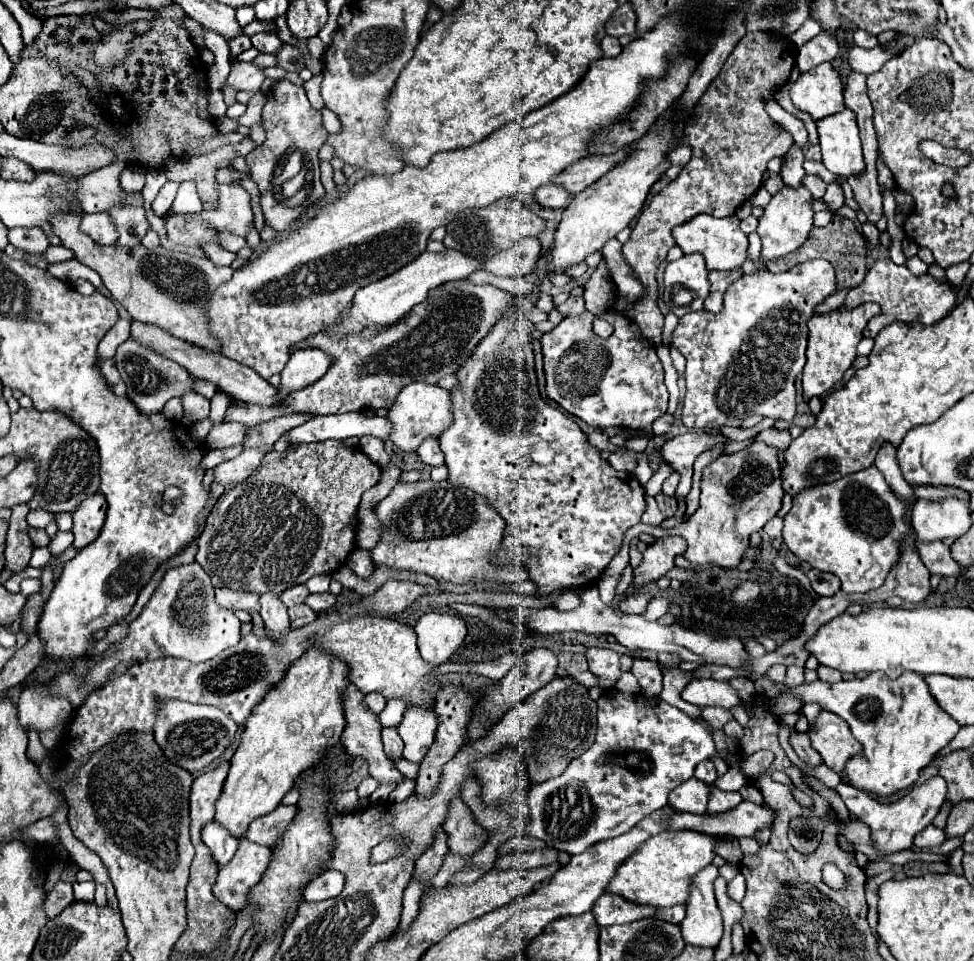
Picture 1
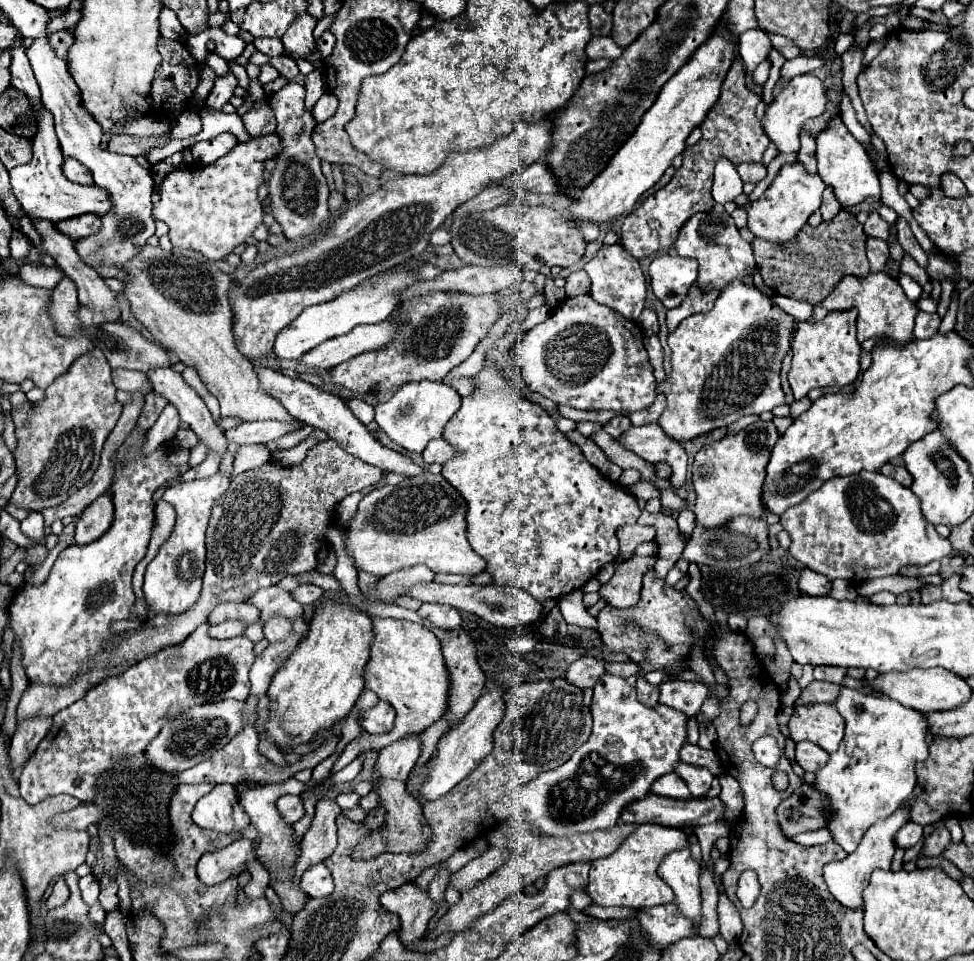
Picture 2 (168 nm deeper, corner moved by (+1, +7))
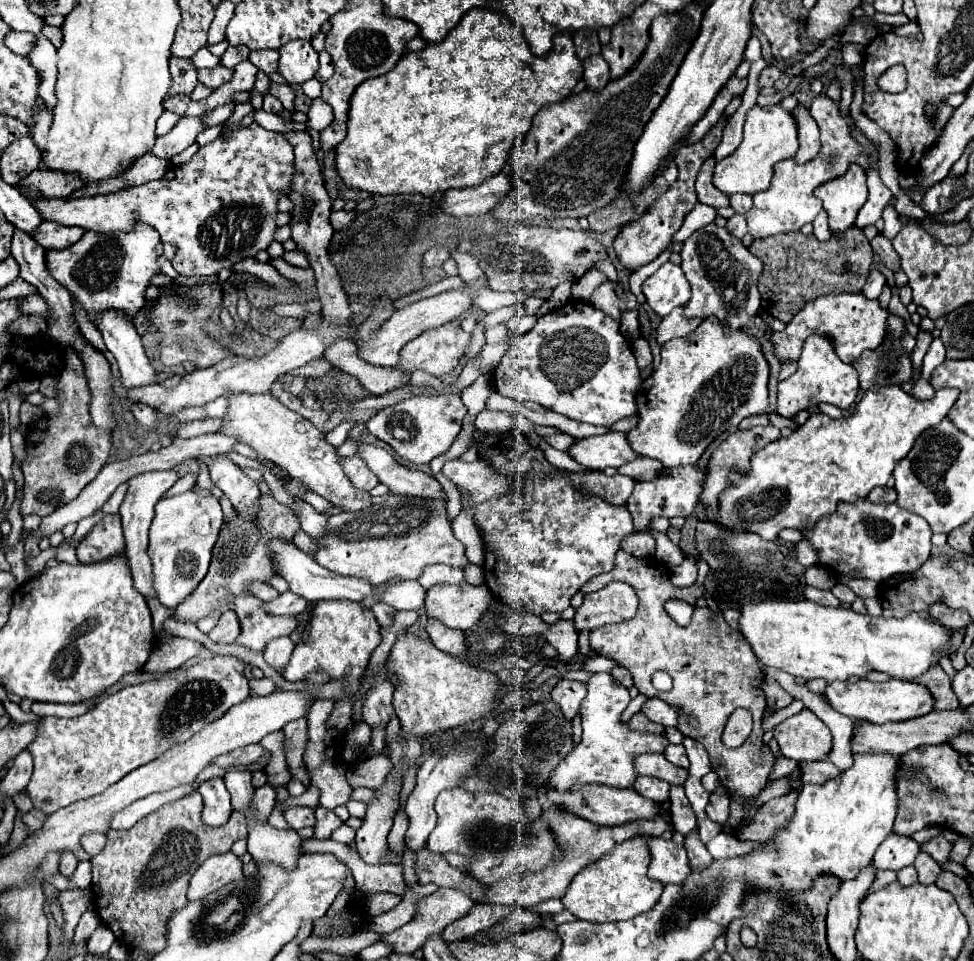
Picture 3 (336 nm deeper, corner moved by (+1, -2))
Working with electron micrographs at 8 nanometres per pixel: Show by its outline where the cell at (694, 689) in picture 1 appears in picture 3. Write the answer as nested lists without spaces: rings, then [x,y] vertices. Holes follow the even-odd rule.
[[[651,698],[643,704],[641,712],[645,712],[649,716],[649,720],[663,724],[663,726],[677,726],[679,716],[681,716],[681,708],[675,708],[671,704],[667,704],[661,698]]]

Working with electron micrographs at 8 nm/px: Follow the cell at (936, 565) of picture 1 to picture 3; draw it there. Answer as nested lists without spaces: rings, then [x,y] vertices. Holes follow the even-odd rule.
[[[869,498],[841,502],[829,516],[821,516],[813,528],[801,530],[817,552],[815,566],[839,578],[869,578],[885,582],[897,574],[917,572],[931,556],[931,528],[925,518],[901,508],[897,502],[875,504]]]

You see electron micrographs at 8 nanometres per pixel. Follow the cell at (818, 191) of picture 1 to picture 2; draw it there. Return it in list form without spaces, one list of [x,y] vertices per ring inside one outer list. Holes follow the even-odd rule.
[[[803,131],[801,133],[801,149],[797,153],[797,159],[807,167],[807,171],[817,173],[817,159],[815,159],[815,135]]]

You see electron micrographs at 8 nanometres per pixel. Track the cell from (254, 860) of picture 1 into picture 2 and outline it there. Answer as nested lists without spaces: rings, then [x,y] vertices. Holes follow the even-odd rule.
[[[239,837],[223,849],[205,853],[197,863],[197,877],[205,885],[215,885],[231,875],[243,873],[247,861],[251,859],[255,859],[253,841]]]

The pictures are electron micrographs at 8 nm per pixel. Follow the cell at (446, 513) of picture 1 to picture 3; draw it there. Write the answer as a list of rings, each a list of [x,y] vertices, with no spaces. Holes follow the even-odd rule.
[[[389,494],[381,506],[371,506],[361,512],[343,512],[331,516],[325,538],[317,540],[319,550],[315,560],[327,570],[341,576],[357,576],[371,584],[389,580],[415,580],[429,564],[447,564],[467,568],[465,546],[455,538],[451,520],[447,518],[447,502],[433,498],[415,498]]]

